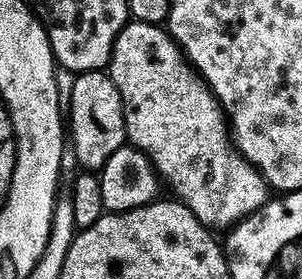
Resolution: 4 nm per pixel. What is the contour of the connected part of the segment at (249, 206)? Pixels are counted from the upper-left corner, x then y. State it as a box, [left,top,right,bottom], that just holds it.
[108,20,266,231]

